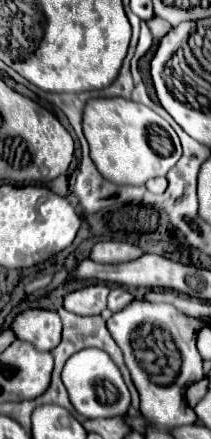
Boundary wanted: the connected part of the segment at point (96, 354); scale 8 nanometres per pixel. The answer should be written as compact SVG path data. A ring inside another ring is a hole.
M84 348L72 354L62 370L62 382L70 394L74 408L86 418L112 418L126 414L130 406L130 392L122 380L118 366L100 348Z

